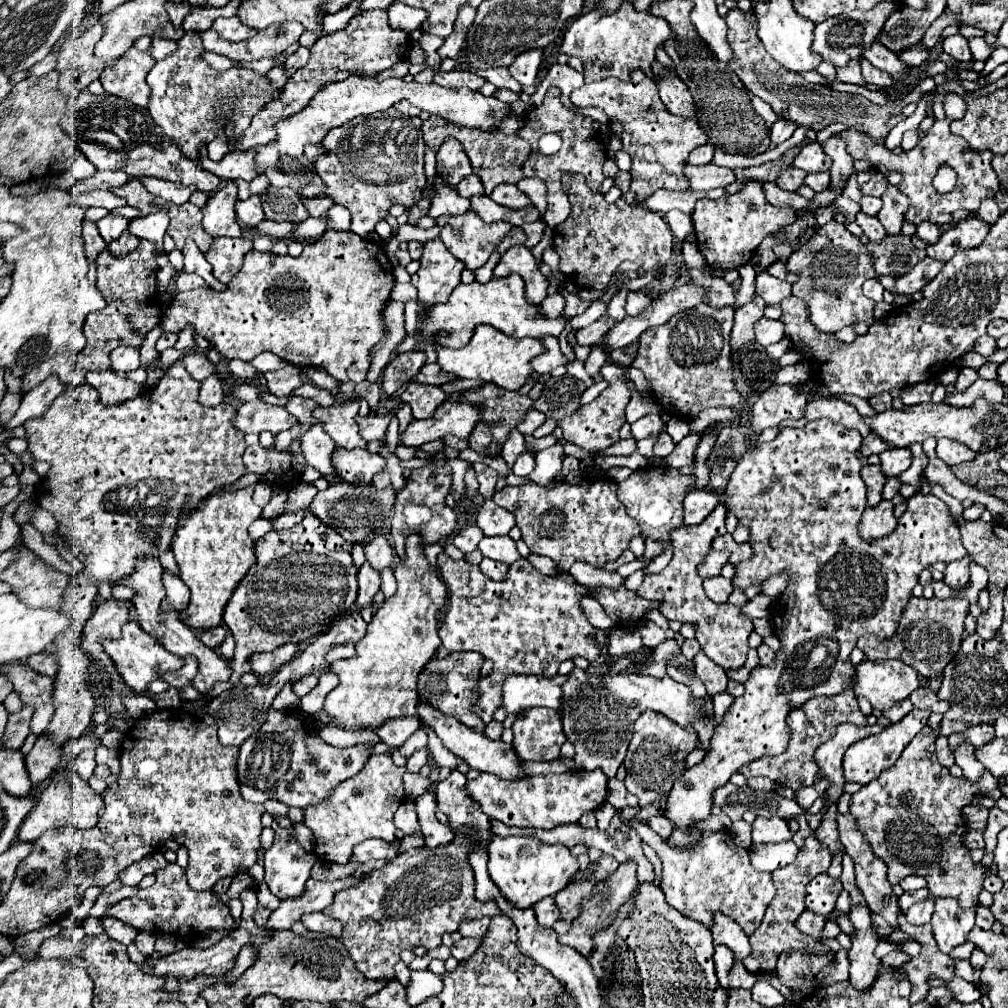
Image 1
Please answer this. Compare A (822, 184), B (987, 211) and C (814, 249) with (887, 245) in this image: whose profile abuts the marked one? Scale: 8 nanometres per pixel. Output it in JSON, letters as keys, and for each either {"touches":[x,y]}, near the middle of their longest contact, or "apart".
{"A":"apart","B":"apart","C":{"touches":[872,259]}}

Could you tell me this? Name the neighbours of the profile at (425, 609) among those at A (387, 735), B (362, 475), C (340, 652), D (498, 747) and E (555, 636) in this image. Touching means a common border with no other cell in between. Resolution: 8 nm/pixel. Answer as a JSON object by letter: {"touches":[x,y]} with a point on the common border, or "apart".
{"A":{"touches":[397,717]},"B":"apart","C":{"touches":[345,658]},"D":{"touches":[416,707]},"E":{"touches":[442,610]}}

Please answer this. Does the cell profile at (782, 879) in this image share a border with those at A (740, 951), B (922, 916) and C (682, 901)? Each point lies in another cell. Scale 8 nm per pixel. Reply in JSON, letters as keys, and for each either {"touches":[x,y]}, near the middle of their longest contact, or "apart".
{"A":{"touches":[751,948]},"B":"apart","C":{"touches":[768,906]}}

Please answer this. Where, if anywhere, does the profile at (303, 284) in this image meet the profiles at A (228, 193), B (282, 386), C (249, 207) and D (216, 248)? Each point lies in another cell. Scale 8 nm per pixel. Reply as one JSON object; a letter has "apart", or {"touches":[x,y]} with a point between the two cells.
{"A":"apart","B":{"touches":[294,364]},"C":"apart","D":{"touches":[241,266]}}

